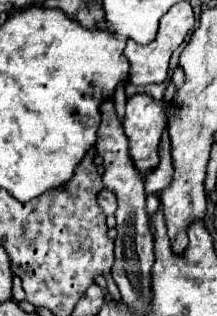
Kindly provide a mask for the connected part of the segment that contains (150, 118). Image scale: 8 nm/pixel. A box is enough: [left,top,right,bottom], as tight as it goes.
[123,95,171,175]

